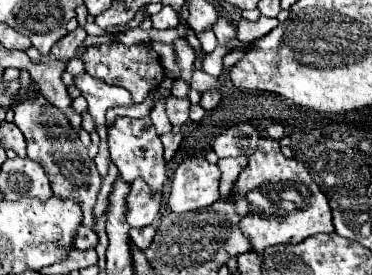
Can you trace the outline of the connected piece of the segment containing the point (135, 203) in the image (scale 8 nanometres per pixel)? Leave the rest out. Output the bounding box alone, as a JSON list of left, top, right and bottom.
[128,178,162,228]

